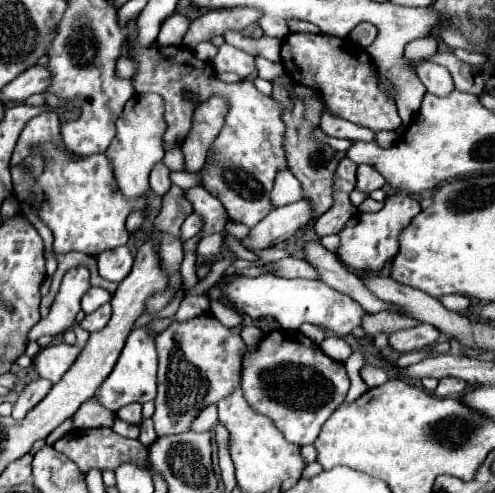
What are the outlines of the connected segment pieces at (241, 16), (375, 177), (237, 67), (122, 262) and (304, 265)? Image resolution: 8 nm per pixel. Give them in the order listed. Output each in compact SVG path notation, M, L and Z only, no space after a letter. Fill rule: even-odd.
M258 8L209 10L204 16L192 22L182 44L193 50L201 42L210 41L212 36L222 35L226 30L244 30L246 26L258 22L260 18L262 18L262 10Z
M358 166L358 174L356 174L356 190L370 194L378 188L382 188L386 182L380 174L376 174L376 170L372 170L372 166Z
M224 42L218 48L218 54L216 54L212 66L214 66L216 72L234 70L238 76L246 78L254 70L254 56L252 54L246 54L244 50L234 48L234 46L230 46L230 44Z
M118 246L112 250L100 252L96 256L98 274L110 282L122 282L128 276L132 262L134 262L134 258L132 258L128 246Z
M284 258L274 262L276 266L276 276L282 278L308 278L308 280L318 280L318 272L312 270L312 264L308 264L308 260L300 260L300 258Z

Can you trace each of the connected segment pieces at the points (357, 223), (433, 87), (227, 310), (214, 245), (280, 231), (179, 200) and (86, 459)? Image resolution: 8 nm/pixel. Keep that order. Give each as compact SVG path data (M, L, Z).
M396 192L386 196L382 210L372 214L360 214L360 212L354 214L348 220L346 228L340 232L340 240L342 240L342 246L338 250L340 260L352 270L362 270L362 272L382 270L384 264L398 254L398 236L418 212L420 212L420 204L416 198Z
M424 60L422 64L416 66L416 74L422 80L422 84L428 88L430 94L436 96L446 96L454 90L454 82L452 76L448 74L448 70L440 64L434 64L430 60Z
M212 300L212 308L210 308L210 314L214 318L218 318L218 322L226 324L228 328L238 328L242 326L242 316L236 314L236 310L220 300Z
M221 233L200 238L198 248L196 248L196 256L200 256L200 258L216 258L218 254L222 256L222 241Z
M298 200L280 208L274 208L264 220L260 220L250 236L242 240L248 250L264 250L276 242L284 242L292 238L300 228L310 224L314 218L312 202Z
M172 184L168 194L164 194L162 198L162 208L152 222L152 228L164 234L172 234L174 238L180 238L180 226L184 218L188 218L188 214L192 214L190 200L184 196L182 188Z
M94 428L94 430L72 430L70 434L66 434L64 438L60 438L54 448L62 454L66 454L68 458L72 458L80 470L86 474L90 468L98 468L98 470L116 470L122 462L126 460L136 460L140 462L140 466L150 468L148 464L148 448L144 448L138 440L130 440L124 438L120 434L116 434L112 428Z

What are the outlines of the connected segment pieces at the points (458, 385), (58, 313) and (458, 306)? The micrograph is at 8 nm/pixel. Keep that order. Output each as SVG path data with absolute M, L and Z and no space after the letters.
M444 378L438 382L438 388L436 388L436 396L440 398L446 398L446 396L460 396L464 390L466 390L466 382L464 380L458 380L458 378Z
M84 266L72 268L64 274L60 292L50 308L50 314L42 318L30 332L28 332L28 342L38 340L44 334L56 336L62 334L64 330L74 326L76 314L80 312L80 300L90 288L90 270Z
M450 294L450 296L444 296L444 298L438 298L448 310L452 310L452 312L460 312L460 310L466 310L468 306L470 306L470 298L468 296L454 296L454 294Z

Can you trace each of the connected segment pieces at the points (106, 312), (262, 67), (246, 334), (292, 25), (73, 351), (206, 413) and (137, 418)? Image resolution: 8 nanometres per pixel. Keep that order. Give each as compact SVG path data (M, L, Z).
M104 304L104 306L100 306L96 312L86 314L86 318L84 318L78 326L84 328L84 330L88 330L88 332L98 332L98 330L102 330L102 328L108 324L110 314L112 314L110 304Z
M256 56L256 70L258 70L258 76L266 78L266 80L274 80L274 78L280 78L286 74L282 63L270 62L260 56Z
M243 326L241 336L247 346L252 346L260 342L265 334L256 327Z
M296 18L288 20L288 28L290 28L290 32L316 32L316 30L320 30L316 24L306 22L306 20L296 20Z
M62 342L56 346L46 346L34 358L34 366L42 378L56 384L66 374L66 370L76 362L78 354L80 354L80 346L76 346L76 344L70 346L70 344Z
M212 404L198 414L190 429L195 432L206 432L206 430L212 430L216 422L218 422L217 406Z
M128 404L120 412L116 412L116 416L130 422L130 424L140 424L142 422L142 406L140 404Z

